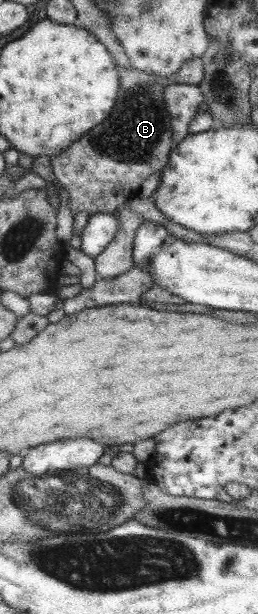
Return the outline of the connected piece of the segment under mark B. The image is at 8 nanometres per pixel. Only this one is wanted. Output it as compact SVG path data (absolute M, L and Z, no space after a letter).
M200 58L184 61L168 78L123 66L115 65L115 69L119 89L113 111L77 143L50 157L55 181L67 194L71 215L81 211L88 216L113 213L117 206L139 194L141 183L166 165L173 147L169 115L162 98L164 89L171 84L197 86L204 74Z

